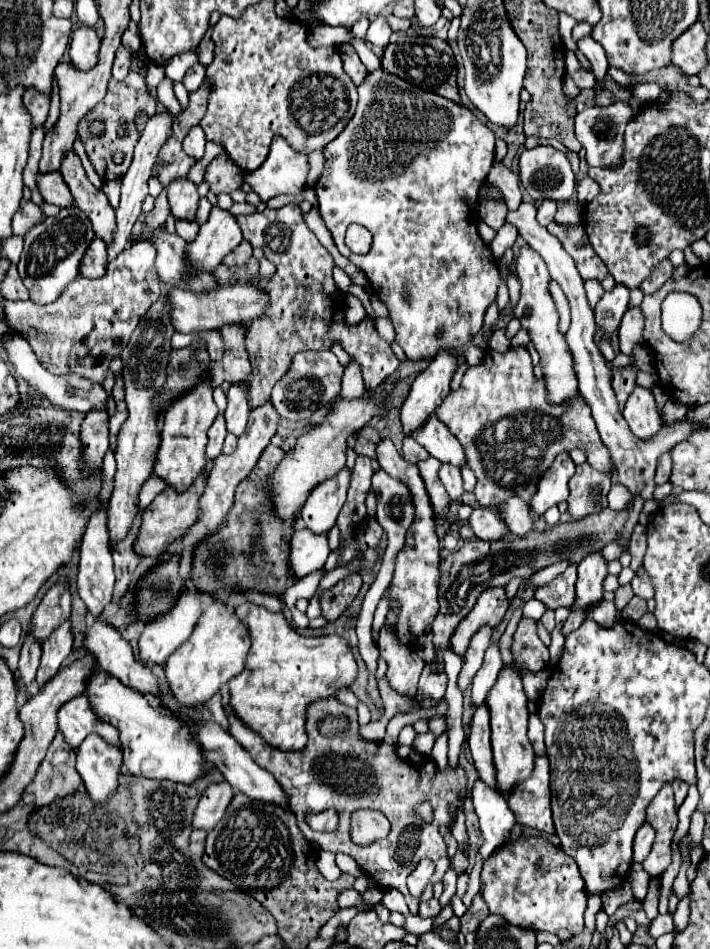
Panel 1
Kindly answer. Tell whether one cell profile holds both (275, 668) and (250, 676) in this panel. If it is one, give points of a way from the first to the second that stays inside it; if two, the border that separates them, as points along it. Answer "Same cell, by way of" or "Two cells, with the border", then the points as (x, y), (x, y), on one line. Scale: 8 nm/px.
Same cell, by way of (262, 673)

